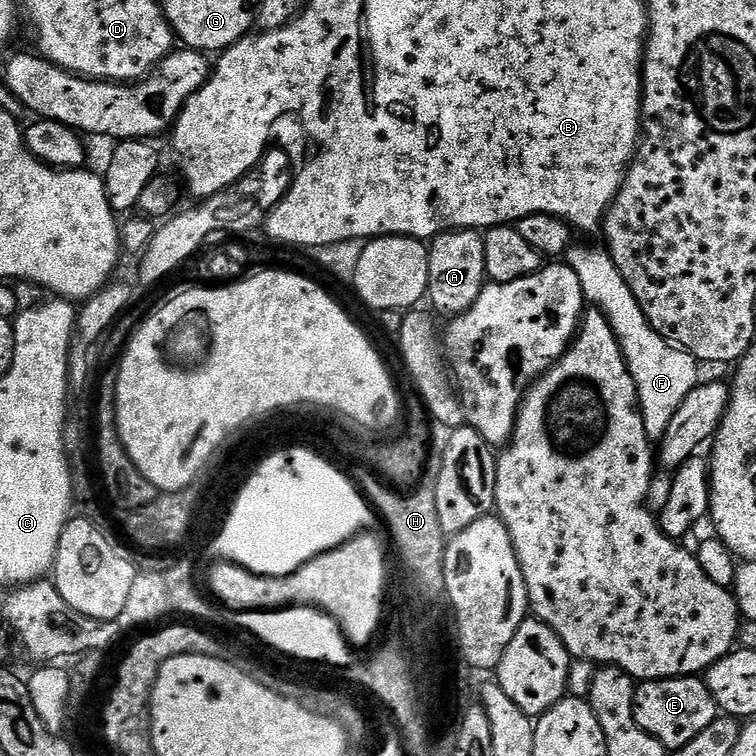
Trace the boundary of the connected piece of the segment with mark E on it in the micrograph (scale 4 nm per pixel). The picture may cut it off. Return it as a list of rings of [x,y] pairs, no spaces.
[[[675,676],[669,680],[646,680],[636,685],[634,694],[634,722],[646,730],[666,750],[694,742],[710,722],[718,718],[718,709],[707,683],[700,676]]]

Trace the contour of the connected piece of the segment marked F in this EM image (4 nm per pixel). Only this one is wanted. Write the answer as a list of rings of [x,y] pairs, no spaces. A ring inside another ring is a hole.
[[[569,247],[566,262],[578,274],[578,282],[582,282],[585,301],[603,312],[614,330],[624,361],[628,363],[628,369],[634,378],[646,434],[649,440],[658,442],[666,434],[666,426],[670,426],[674,410],[682,406],[682,398],[686,398],[686,394],[690,394],[690,390],[694,390],[701,379],[700,372],[696,369],[698,361],[684,349],[669,344],[648,325],[646,314],[642,314],[642,306],[638,306],[630,286],[626,286],[626,278],[622,278],[612,257],[603,247],[576,247]]]

